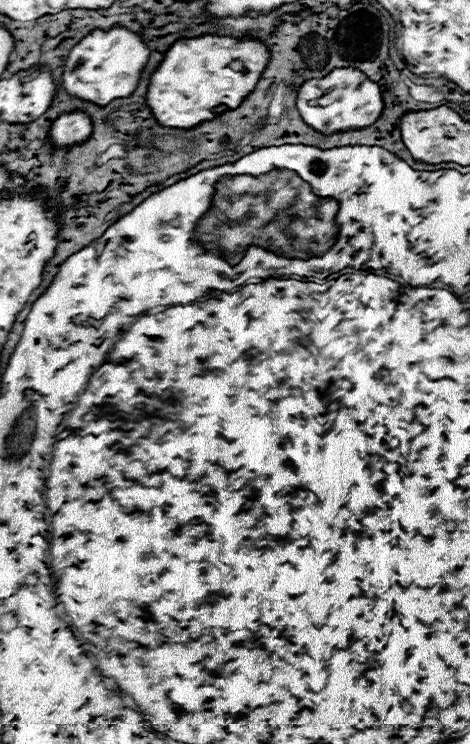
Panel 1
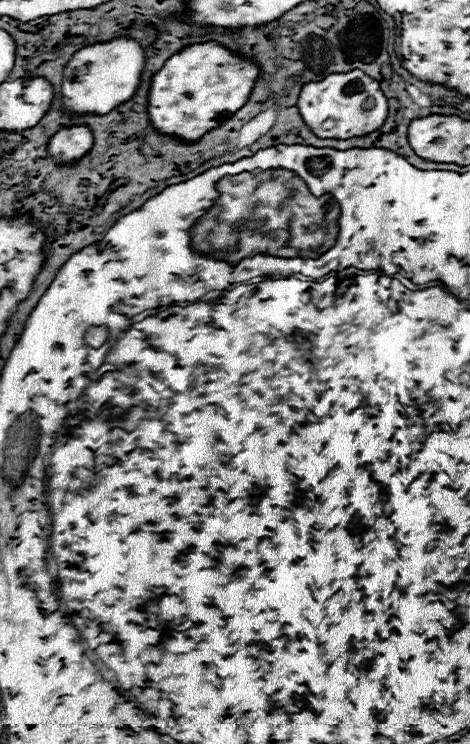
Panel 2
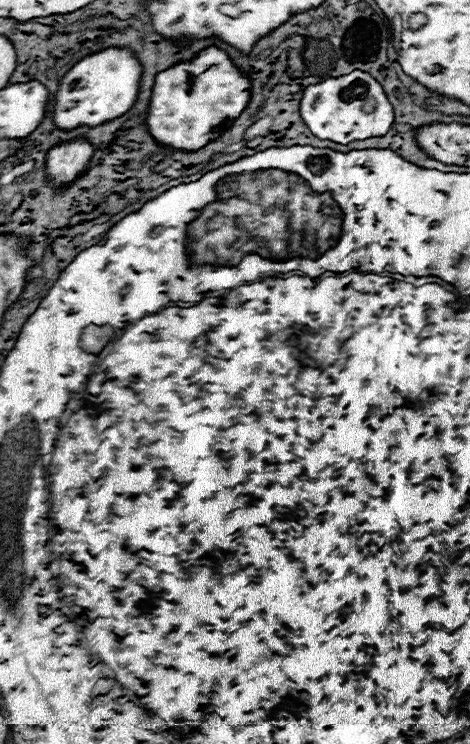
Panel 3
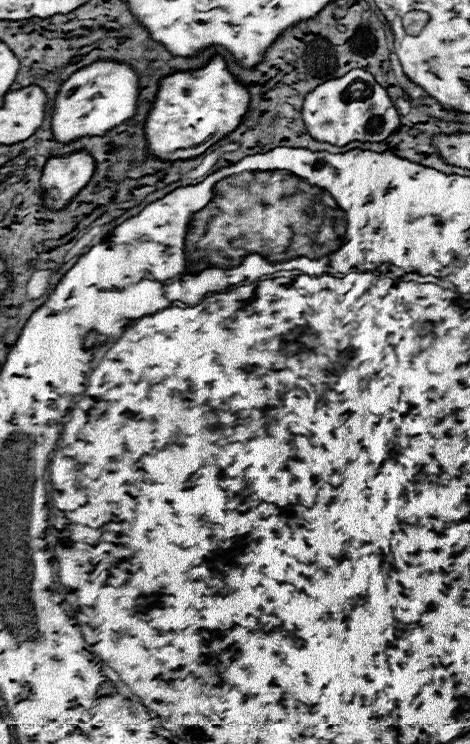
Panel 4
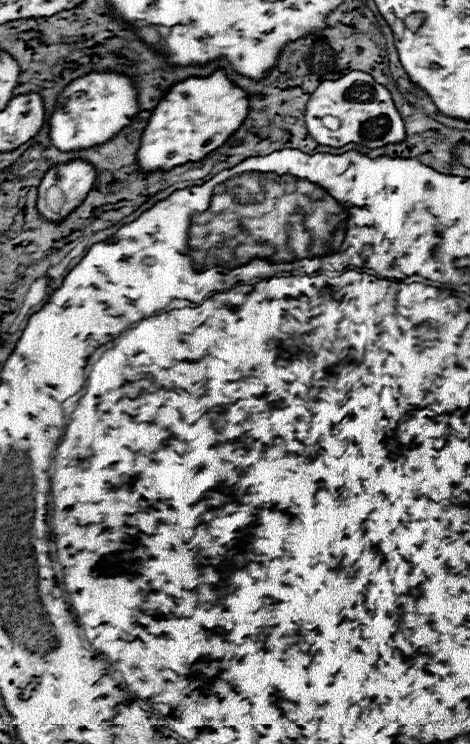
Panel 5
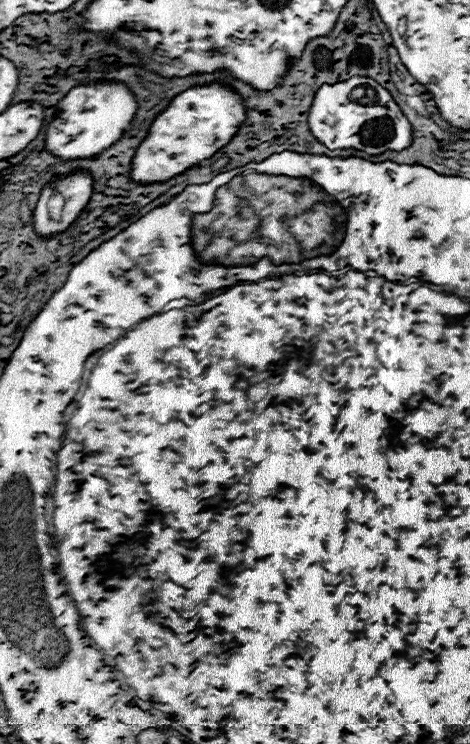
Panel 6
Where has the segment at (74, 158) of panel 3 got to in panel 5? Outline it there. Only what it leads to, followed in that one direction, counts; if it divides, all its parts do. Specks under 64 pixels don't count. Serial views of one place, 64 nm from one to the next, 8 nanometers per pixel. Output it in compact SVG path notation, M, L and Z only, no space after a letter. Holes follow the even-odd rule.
M70 160L66 164L52 166L44 174L40 188L38 188L38 210L50 220L66 218L84 200L84 196L88 194L88 190L94 184L94 178L96 178L94 166L86 164L86 160ZM52 186L60 188L60 192L64 196L64 204L60 206L58 214L54 214L46 206L46 194Z

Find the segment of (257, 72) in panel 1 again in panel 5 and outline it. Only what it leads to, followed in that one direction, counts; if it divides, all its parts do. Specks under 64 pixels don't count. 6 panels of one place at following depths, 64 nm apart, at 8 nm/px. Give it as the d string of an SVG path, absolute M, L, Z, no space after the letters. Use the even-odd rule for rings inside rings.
M222 68L206 78L186 78L168 88L158 108L154 108L136 154L142 170L172 170L186 162L198 162L208 152L222 146L244 122L248 96L234 86Z

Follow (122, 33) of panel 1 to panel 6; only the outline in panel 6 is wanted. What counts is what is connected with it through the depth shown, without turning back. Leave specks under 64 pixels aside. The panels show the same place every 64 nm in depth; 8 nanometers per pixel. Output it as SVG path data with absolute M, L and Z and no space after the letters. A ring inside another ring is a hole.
M96 80L74 86L58 102L58 114L54 116L46 132L46 150L64 160L92 158L112 146L124 134L136 110L138 102L130 88L126 88L126 84L118 84L114 80Z

